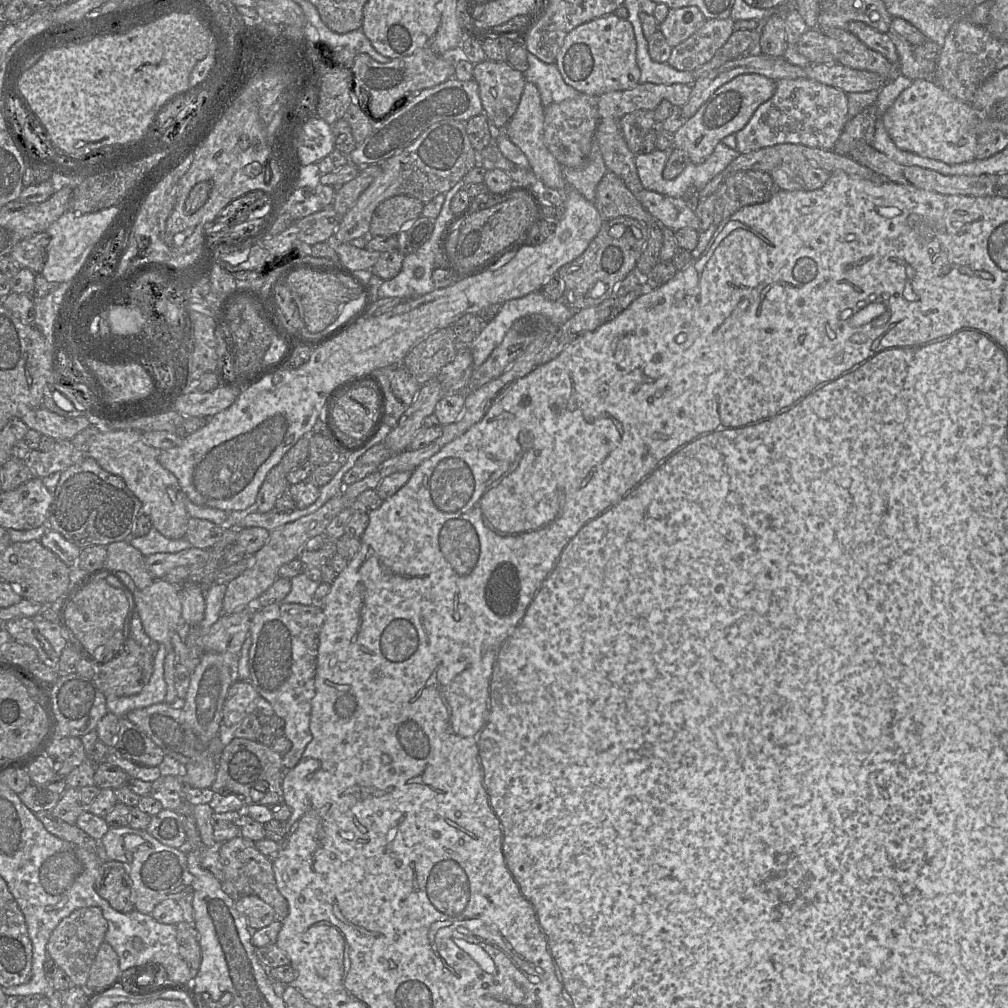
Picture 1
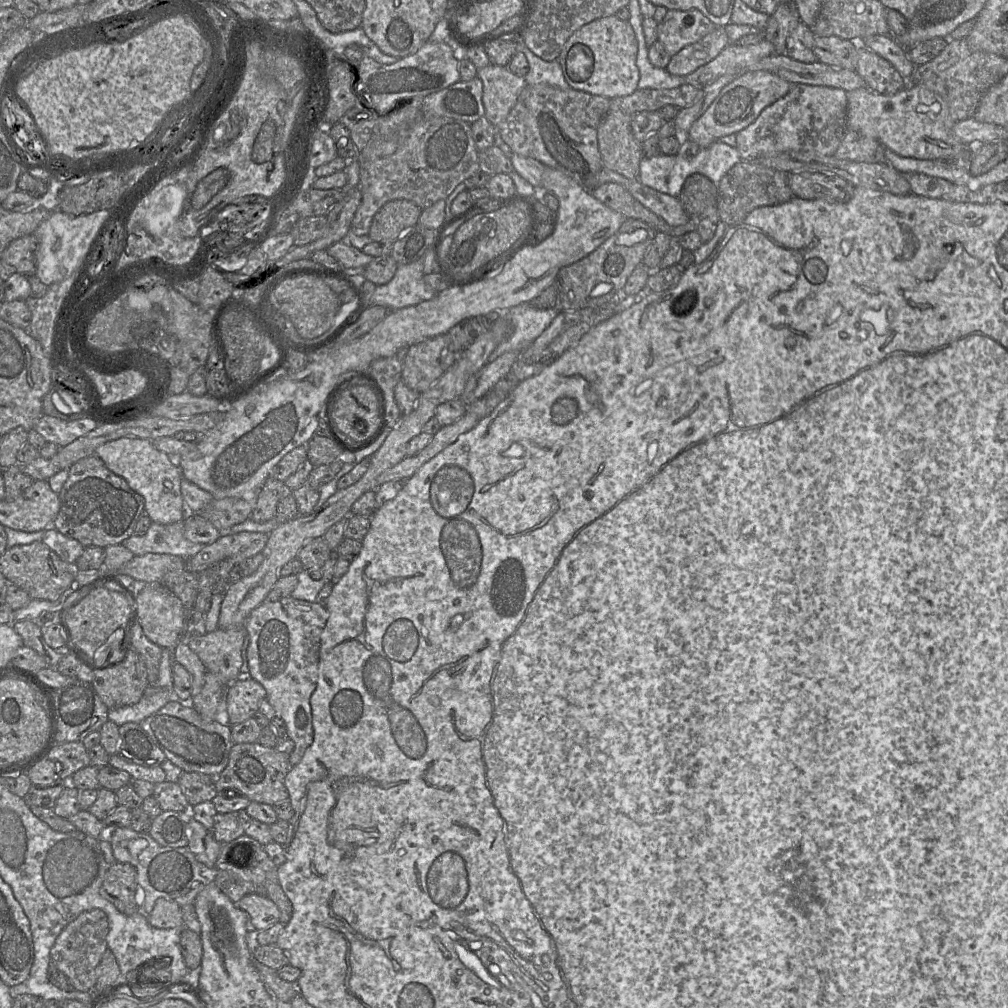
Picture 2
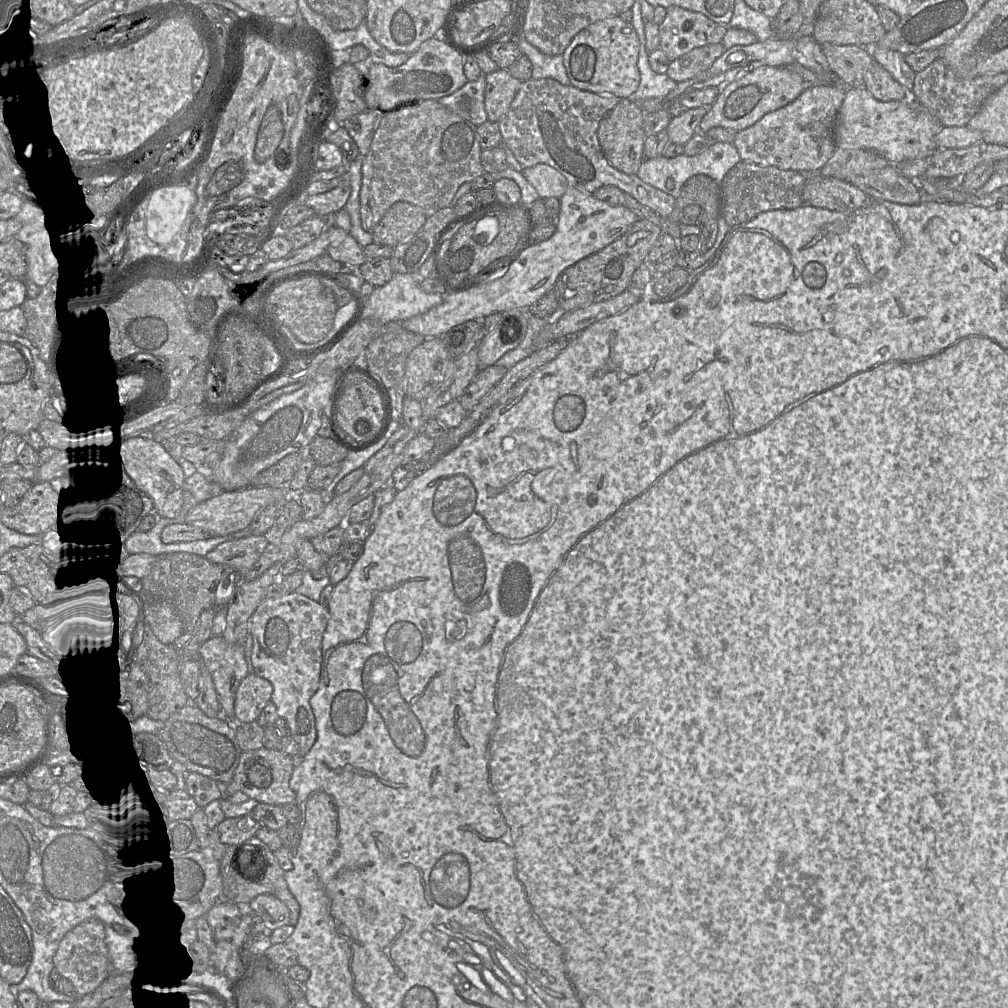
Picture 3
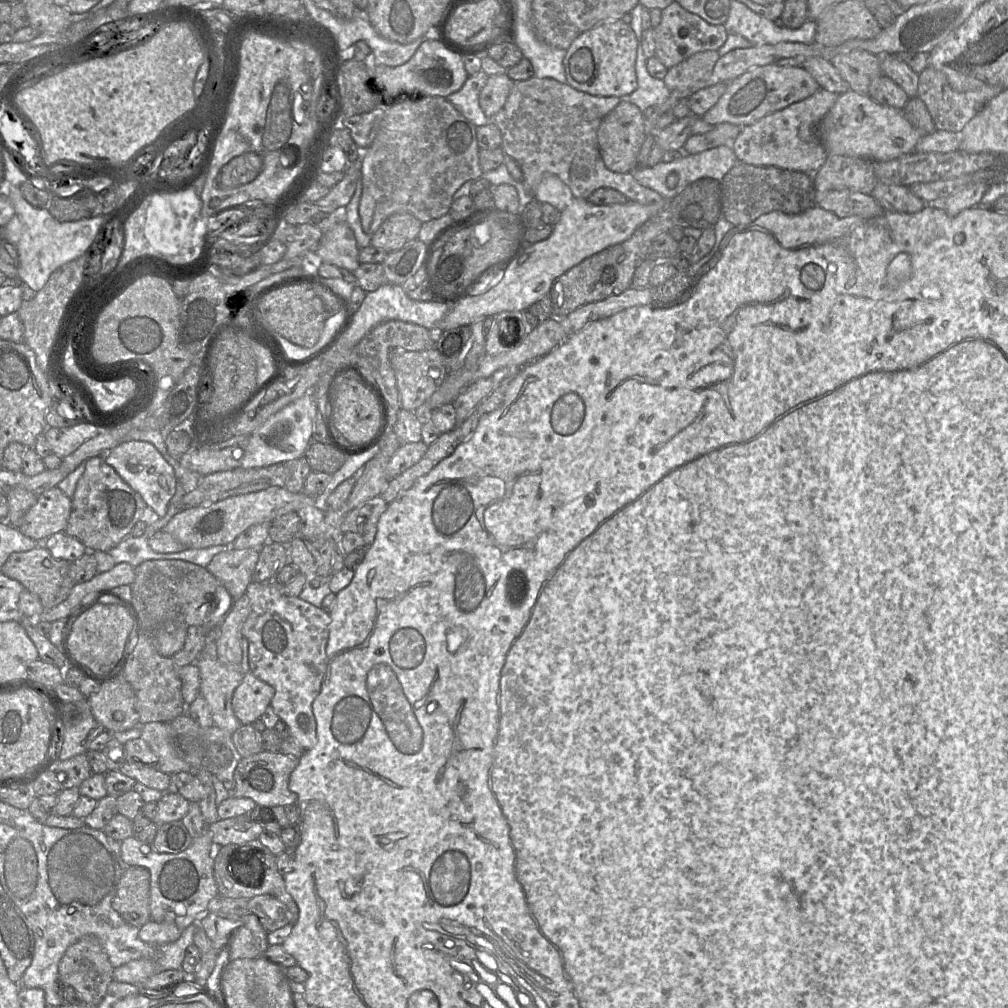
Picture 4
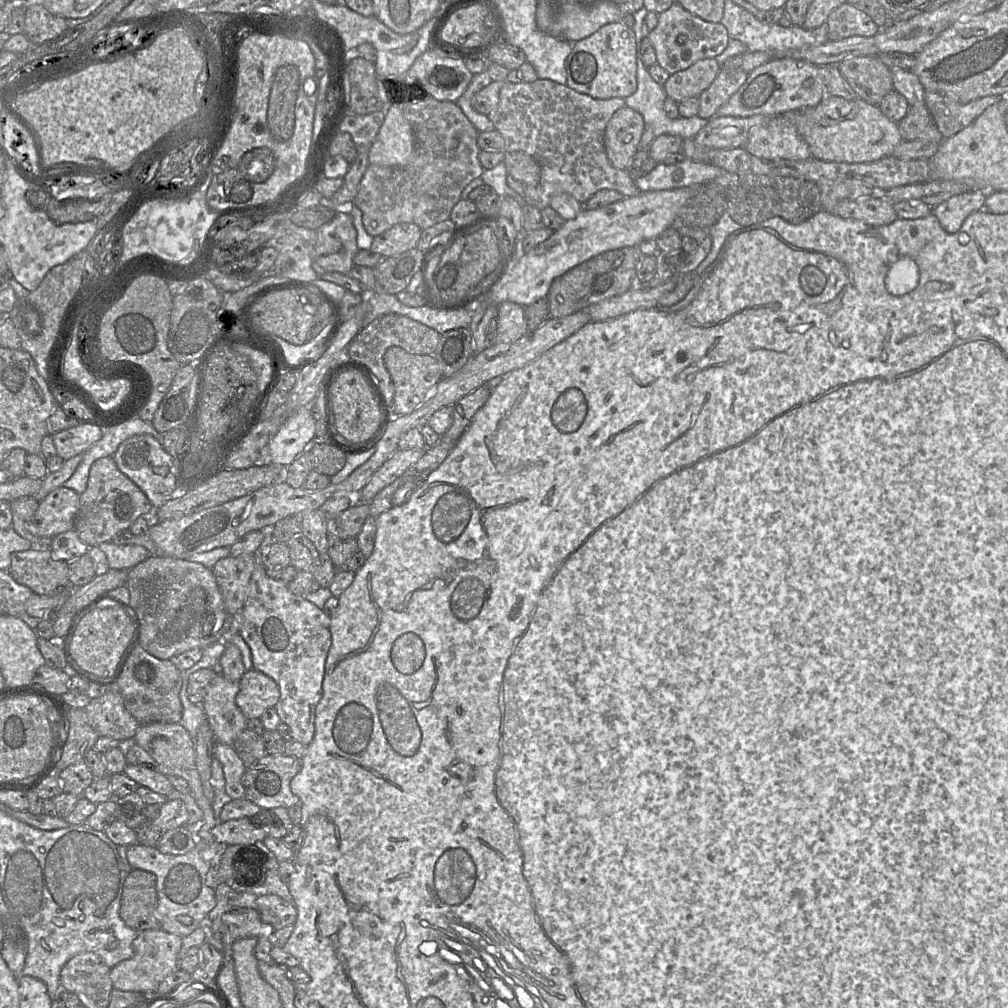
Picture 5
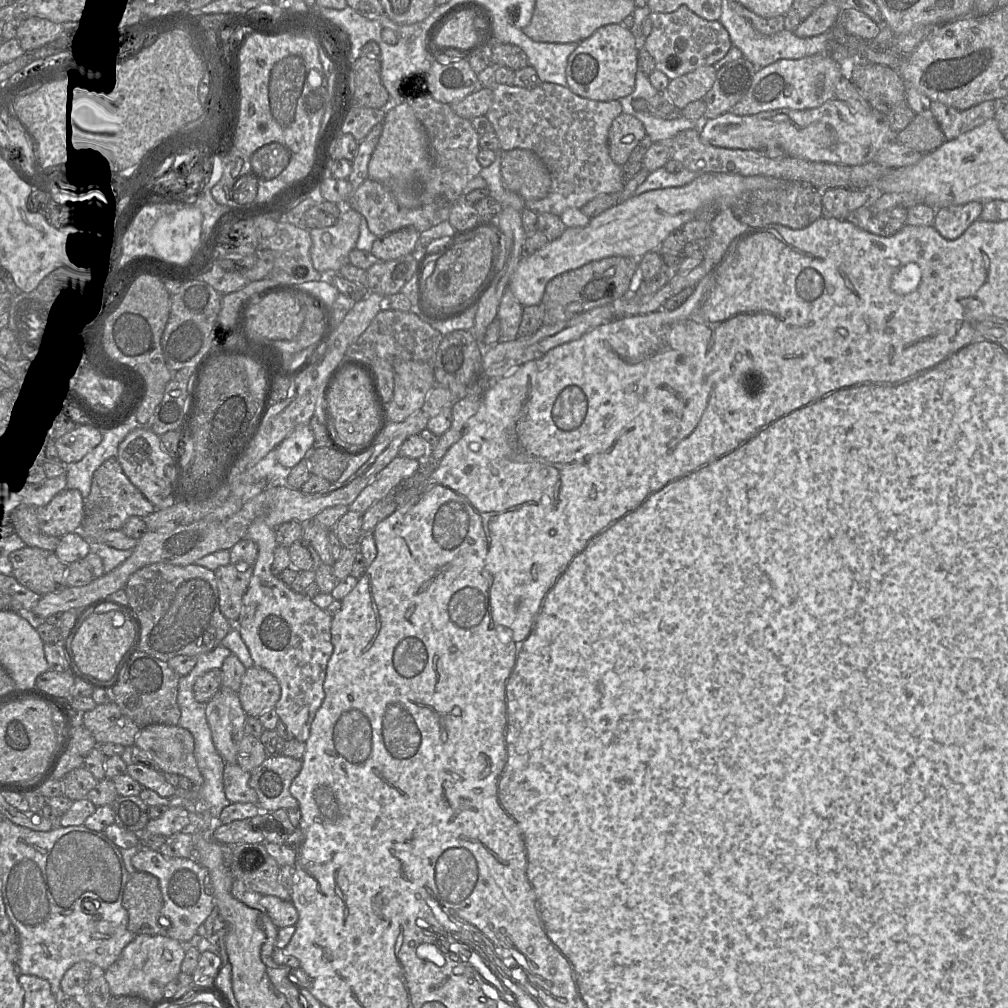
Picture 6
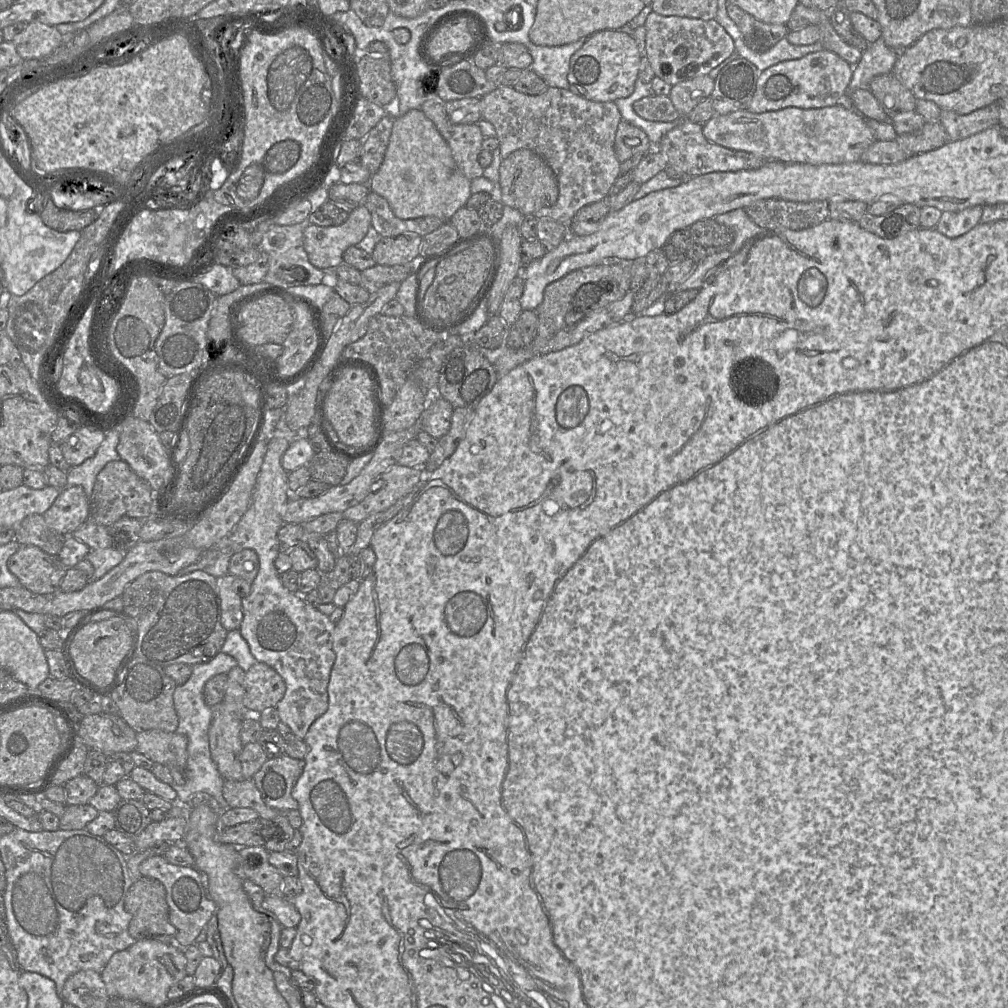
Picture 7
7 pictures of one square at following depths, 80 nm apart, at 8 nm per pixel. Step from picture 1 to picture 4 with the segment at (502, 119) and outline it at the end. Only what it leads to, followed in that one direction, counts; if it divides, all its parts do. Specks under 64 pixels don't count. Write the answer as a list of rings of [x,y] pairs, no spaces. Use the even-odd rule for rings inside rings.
[[[506,73],[488,77],[479,94],[479,105],[489,119],[504,106],[513,84],[514,81]]]

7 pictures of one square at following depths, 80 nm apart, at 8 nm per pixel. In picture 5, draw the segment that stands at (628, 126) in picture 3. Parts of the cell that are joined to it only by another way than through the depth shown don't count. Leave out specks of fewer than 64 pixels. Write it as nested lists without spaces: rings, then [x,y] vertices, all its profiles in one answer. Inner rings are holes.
[[[628,106],[618,109],[612,115],[605,128],[604,147],[613,167],[630,169],[644,129],[642,115]]]

